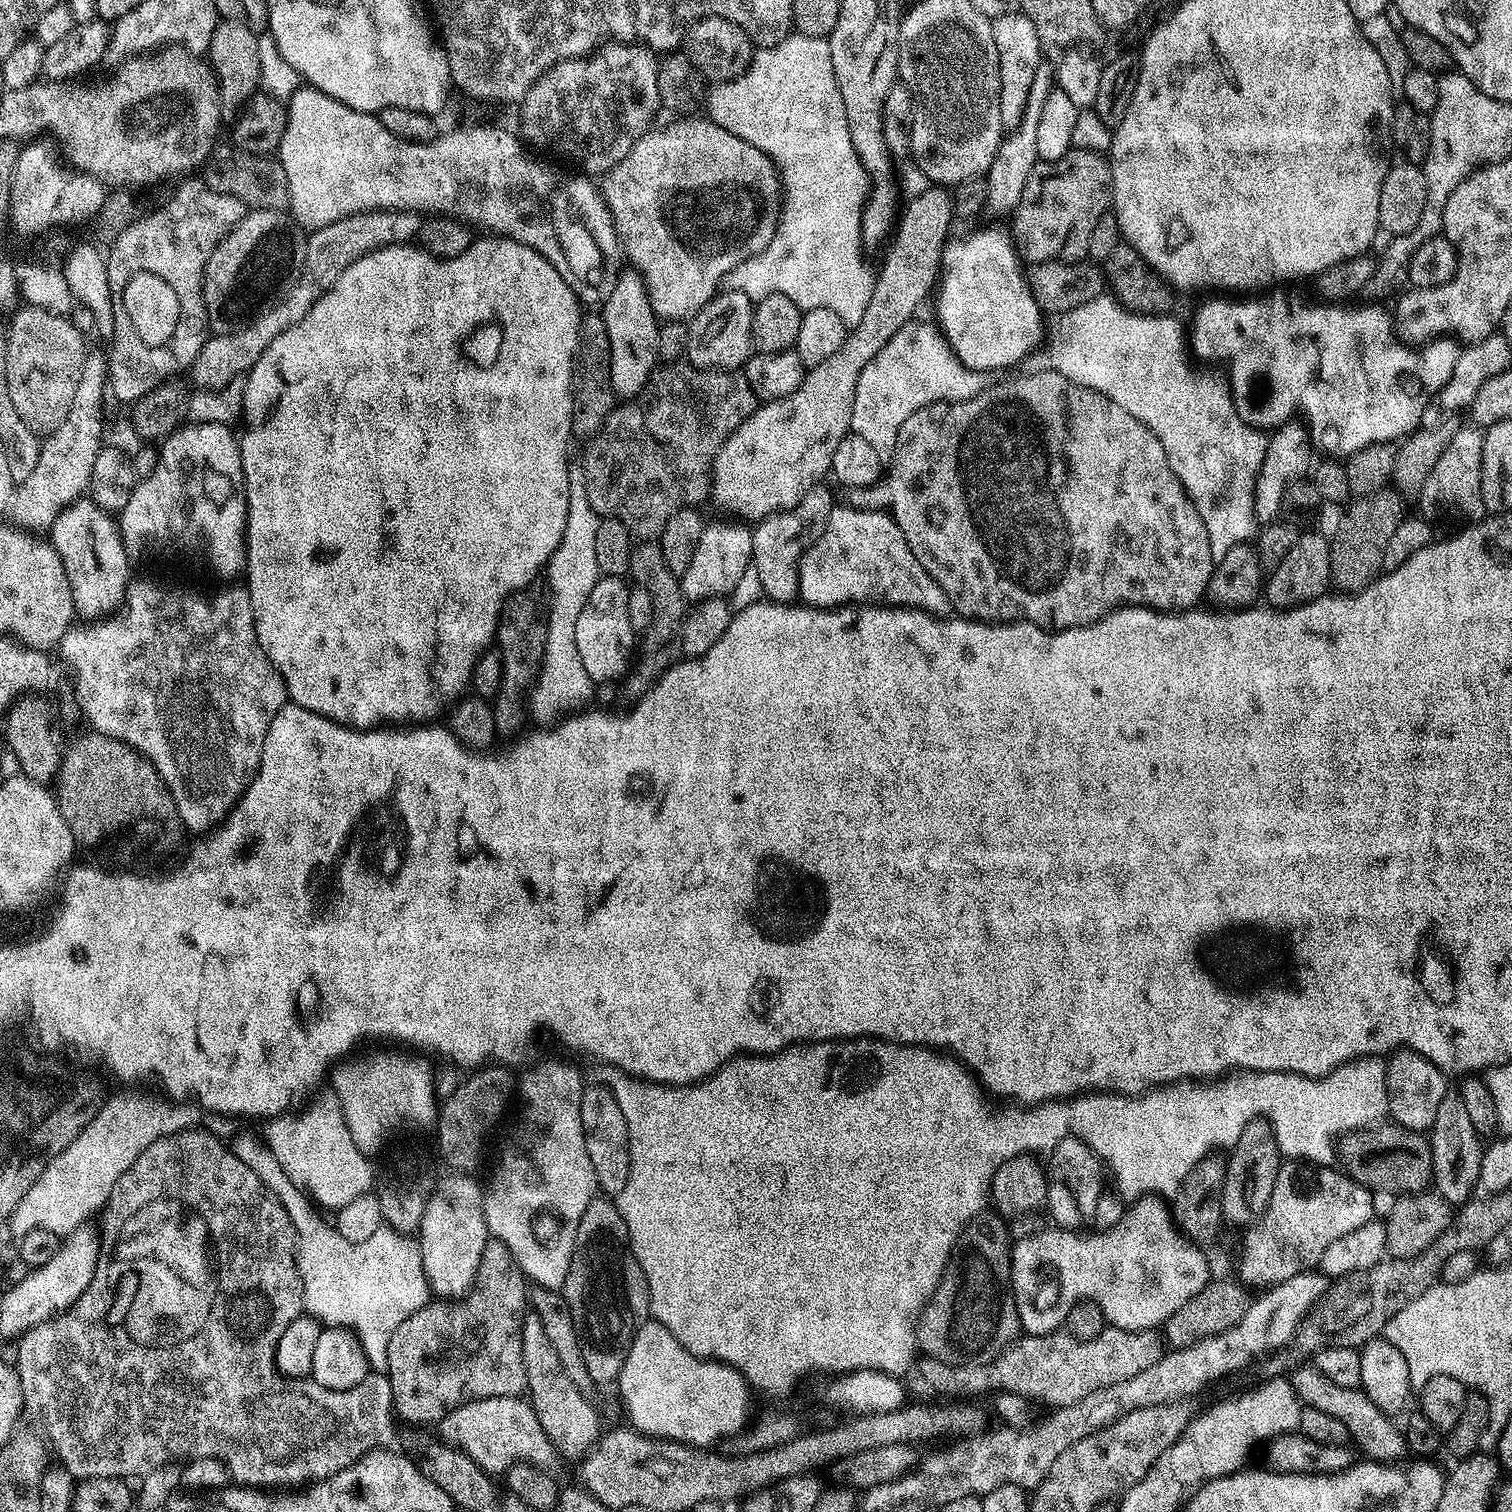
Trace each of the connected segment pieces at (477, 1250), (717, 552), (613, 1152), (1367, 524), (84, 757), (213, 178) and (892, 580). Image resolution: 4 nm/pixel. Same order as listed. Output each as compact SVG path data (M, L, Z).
M448 1174L444 1181L433 1187L428 1195L426 1210L422 1214L422 1222L418 1233L418 1243L422 1254L422 1266L428 1279L431 1295L436 1298L453 1301L463 1298L472 1290L476 1283L476 1275L482 1262L482 1250L486 1250L490 1233L484 1217L484 1188L468 1174Z
M724 520L705 523L702 538L694 549L690 566L678 577L685 601L695 602L711 596L727 597L738 586L738 578L752 567L752 528L744 522L727 524Z
M599 1082L589 1083L585 1087L580 1109L582 1134L586 1138L586 1150L590 1153L590 1162L594 1165L597 1189L615 1198L622 1190L622 1186L626 1186L626 1178L630 1174L626 1118L622 1118L622 1110L618 1107L618 1102L614 1102L612 1091Z
M1389 486L1369 496L1353 499L1343 509L1344 517L1337 522L1336 533L1330 536L1330 574L1332 584L1340 587L1337 589L1359 592L1376 579L1382 568L1386 544L1394 530L1398 530L1399 524L1405 520L1404 503L1405 497L1395 487Z
M85 730L81 736L65 743L60 758L60 769L54 781L56 805L70 826L77 845L84 848L101 848L104 852L125 852L140 860L156 860L168 856L180 844L182 825L180 815L170 798L166 782L154 770L154 766L136 748L113 736L103 736L101 732Z
M228 142L222 144L213 147L202 165L202 179L210 190L238 198L248 210L265 208L279 212L288 208L286 170L282 170L279 159L271 155L256 156L252 152L243 152Z
M833 507L822 534L800 558L799 599L810 608L834 608L853 602L920 608L947 617L950 605L942 586L914 558L902 530L884 510Z

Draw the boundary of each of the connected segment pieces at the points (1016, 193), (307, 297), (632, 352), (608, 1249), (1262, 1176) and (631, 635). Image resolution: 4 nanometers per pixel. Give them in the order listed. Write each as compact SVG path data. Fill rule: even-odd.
M1042 62L1034 74L1034 83L1030 86L1030 98L1026 98L1026 110L1022 114L1022 122L1018 122L1018 126L1003 137L1001 145L998 146L997 153L994 155L993 164L987 172L987 211L989 213L1011 214L1016 211L1018 202L1022 198L1022 190L1026 190L1026 178L1030 178L1030 170L1034 170L1034 166L1041 161L1038 154L1038 121L1042 115L1042 106L1046 106L1046 98L1052 93L1053 87L1053 65Z
M381 210L378 212L356 212L341 220L336 220L330 226L315 229L307 237L304 245L304 265L290 287L283 293L272 307L266 309L256 320L250 321L242 330L230 334L209 335L208 341L202 346L198 358L194 358L190 369L191 383L197 389L221 388L231 380L243 377L262 358L266 346L278 338L278 334L286 334L338 282L342 270L350 266L358 258L378 248L389 248L391 244L406 244L417 239L422 220L414 212L393 212Z
M635 270L621 271L616 278L610 298L602 305L602 315L606 322L606 338L610 338L610 382L612 391L620 398L631 398L646 386L658 367L658 334L660 324L650 306L644 280Z
M593 1198L586 1206L586 1214L582 1214L582 1222L578 1222L570 1270L566 1274L562 1291L570 1314L574 1314L574 1326L578 1330L578 1342L582 1346L582 1358L586 1361L586 1370L590 1370L590 1378L597 1385L608 1384L611 1380L613 1383L626 1362L626 1354L630 1350L632 1339L636 1337L636 1331L649 1319L650 1313L648 1283L644 1271L642 1266L638 1266L632 1249L628 1246L626 1222L622 1222L622 1214L611 1199Z
M1263 1118L1251 1120L1246 1126L1246 1130L1242 1130L1242 1138L1238 1138L1236 1145L1227 1153L1224 1165L1222 1210L1224 1211L1224 1219L1229 1225L1232 1223L1251 1226L1259 1221L1270 1202L1270 1194L1274 1194L1274 1182L1278 1182L1278 1170L1281 1163L1280 1147L1272 1136L1271 1124Z
M619 576L601 578L594 590L590 590L590 598L586 598L582 614L578 614L574 642L578 642L578 655L582 657L583 668L596 686L608 684L611 680L619 681L629 671L634 660L638 633L630 626L630 613L626 611L629 585L624 583Z

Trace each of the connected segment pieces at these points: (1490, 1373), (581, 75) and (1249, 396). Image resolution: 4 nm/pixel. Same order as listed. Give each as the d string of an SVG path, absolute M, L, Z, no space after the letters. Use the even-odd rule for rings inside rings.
M1476 1272L1466 1278L1466 1282L1446 1284L1438 1282L1422 1294L1422 1298L1414 1298L1410 1306L1402 1306L1382 1333L1406 1360L1406 1370L1410 1372L1413 1389L1419 1390L1435 1376L1458 1378L1465 1389L1475 1390L1480 1384L1496 1384L1496 1292L1488 1292L1484 1288L1484 1280L1476 1280Z
M639 42L605 44L608 45L605 48L597 47L587 58L558 61L547 74L533 82L518 104L519 135L533 149L541 148L552 156L561 156L562 159L577 164L581 173L592 178L603 177L611 168L618 166L618 162L630 154L634 142L638 142L638 138L653 127L652 119L655 118L656 111L660 112L662 108L656 73L657 53Z
M1273 291L1271 294L1261 295L1259 298L1233 298L1228 294L1212 294L1209 300L1204 300L1200 304L1200 309L1197 310L1196 313L1192 316L1192 332L1190 328L1190 352L1193 357L1196 356L1200 360L1228 360L1228 376L1226 375L1227 383L1230 385L1230 391L1232 394L1232 404L1236 407L1236 413L1238 414L1238 418L1242 418L1242 422L1246 422L1251 428L1259 428L1261 430L1275 430L1279 428L1281 425L1289 423L1293 419L1292 416L1296 411L1304 412L1303 419L1306 421L1306 427L1310 433L1310 439L1315 445L1317 449L1320 448L1324 451L1323 455L1328 458L1347 458L1352 455L1353 452L1357 452L1358 450L1362 450L1366 446L1370 446L1371 444L1386 444L1389 442L1399 441L1401 438L1413 433L1417 428L1420 427L1419 418L1422 416L1422 410L1426 410L1426 406L1430 403L1433 403L1439 397L1440 391L1442 390L1442 386L1446 382L1446 378L1450 378L1450 374L1454 370L1454 362L1458 362L1458 358L1460 357L1460 353L1462 351L1461 345L1457 343L1455 339L1452 338L1441 338L1438 340L1430 340L1427 344L1420 347L1412 347L1405 343L1403 343L1399 336L1396 335L1394 331L1394 320L1390 315L1389 309L1388 312L1384 308L1379 308L1381 305L1376 302L1360 302L1360 305L1357 308L1344 308L1348 306L1341 306L1336 302L1315 302L1316 304L1307 304L1304 300L1291 300L1288 296L1283 296L1282 293Z

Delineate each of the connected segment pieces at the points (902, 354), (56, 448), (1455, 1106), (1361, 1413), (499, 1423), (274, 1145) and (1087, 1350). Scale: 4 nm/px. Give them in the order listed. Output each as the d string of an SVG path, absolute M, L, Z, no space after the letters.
M913 320L890 338L859 375L851 431L869 442L882 464L891 463L898 430L915 411L932 404L969 400L985 386L985 373L965 366L933 323Z
M89 351L82 362L82 378L78 380L78 390L74 392L74 406L70 406L70 414L57 428L53 428L50 435L41 443L40 453L38 454L38 466L34 466L34 471L30 478L19 481L15 485L12 493L10 505L10 516L19 527L29 530L51 529L54 518L68 504L73 504L81 497L81 494L88 492L90 474L94 470L94 458L98 458L102 441L100 435L104 432L101 421L104 418L104 392L106 396L106 385L108 382L108 362L103 351Z
M1450 1086L1443 1095L1437 1117L1428 1131L1428 1141L1431 1146L1432 1184L1435 1193L1450 1206L1463 1204L1473 1195L1472 1187L1477 1187L1483 1149L1481 1139L1467 1117L1466 1106L1462 1103L1457 1087Z
M1314 1366L1293 1367L1290 1372L1290 1383L1293 1394L1303 1407L1323 1410L1324 1413L1338 1418L1338 1422L1346 1426L1351 1443L1357 1449L1360 1447L1368 1455L1365 1457L1369 1461L1395 1465L1405 1459L1403 1456L1408 1452L1408 1444L1404 1441L1401 1425L1399 1423L1396 1425L1376 1405L1379 1403L1367 1391L1350 1386L1338 1386L1335 1382L1330 1382L1330 1378L1326 1378L1326 1374L1322 1374Z
M499 1396L471 1400L450 1410L438 1422L439 1439L458 1452L464 1452L489 1474L507 1473L513 1464L534 1464L547 1469L554 1457L552 1439L542 1430L531 1403L520 1396Z
M317 1091L310 1103L295 1114L274 1116L265 1124L268 1125L262 1131L264 1145L274 1158L278 1158L278 1166L286 1170L290 1182L294 1182L294 1186L298 1186L321 1209L339 1210L373 1187L374 1175L368 1169L369 1157L361 1154L354 1144L335 1092Z
M1108 1326L1092 1340L1079 1340L1064 1330L1045 1336L1024 1334L985 1364L947 1364L924 1358L919 1361L918 1369L921 1378L934 1391L945 1392L948 1398L976 1398L972 1396L983 1392L1013 1392L1029 1402L1038 1400L1049 1404L1049 1409L1055 1410L1082 1402L1082 1398L1094 1394L1094 1390L1126 1382L1126 1378L1150 1370L1154 1362L1163 1358L1165 1351L1166 1344L1159 1331L1135 1332Z

